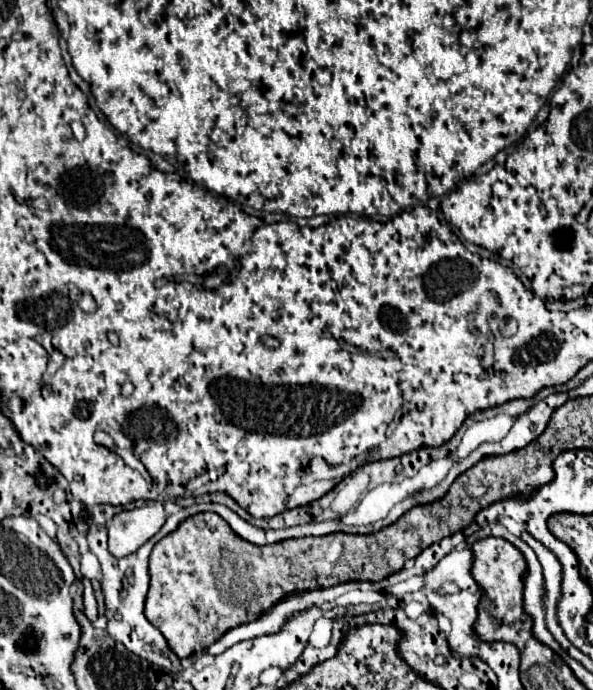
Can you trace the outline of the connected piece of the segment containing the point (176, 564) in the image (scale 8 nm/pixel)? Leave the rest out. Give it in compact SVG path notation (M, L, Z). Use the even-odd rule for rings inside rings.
M451 484L445 498L409 510L395 524L379 530L377 534L361 536L335 532L319 538L313 536L293 538L271 546L253 546L241 540L229 528L229 524L213 512L195 514L185 522L181 522L175 532L167 534L161 542L157 542L151 552L149 558L151 586L145 600L145 616L151 624L155 624L163 632L163 636L169 642L169 648L179 658L189 658L195 652L203 650L205 646L211 646L215 640L219 640L219 636L223 636L231 628L257 620L259 616L269 612L277 602L281 602L291 594L307 590L323 590L343 582L363 582L363 580L379 582L403 570L407 560L419 556L431 544L467 528L475 520L479 510L499 500L507 500L511 496L533 496L541 486L543 484Z

